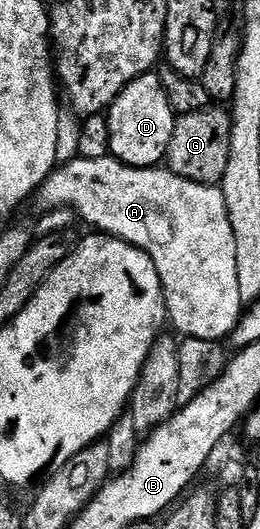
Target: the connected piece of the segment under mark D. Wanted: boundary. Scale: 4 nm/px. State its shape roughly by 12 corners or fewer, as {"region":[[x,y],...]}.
{"region":[[158,73],[132,80],[106,118],[110,157],[164,161],[177,115]]}

